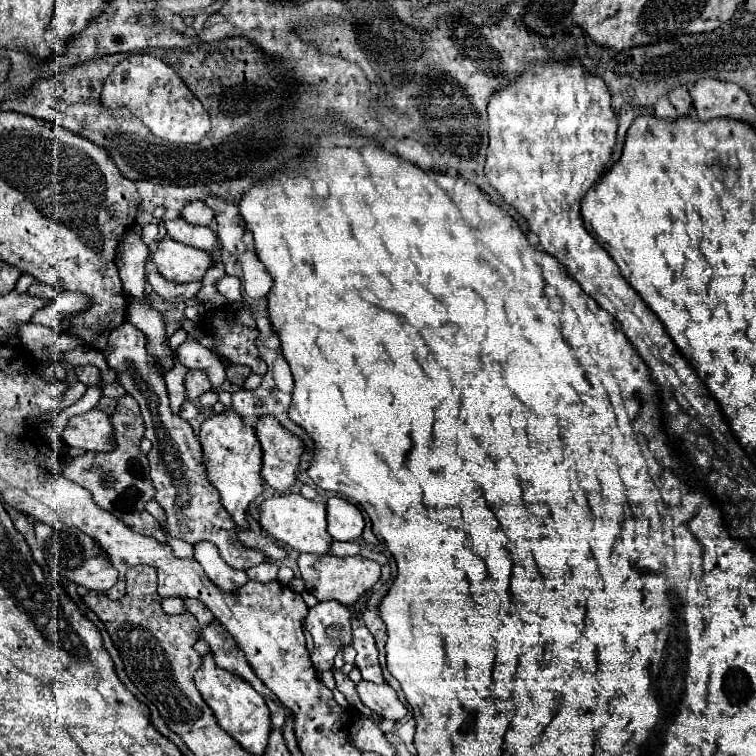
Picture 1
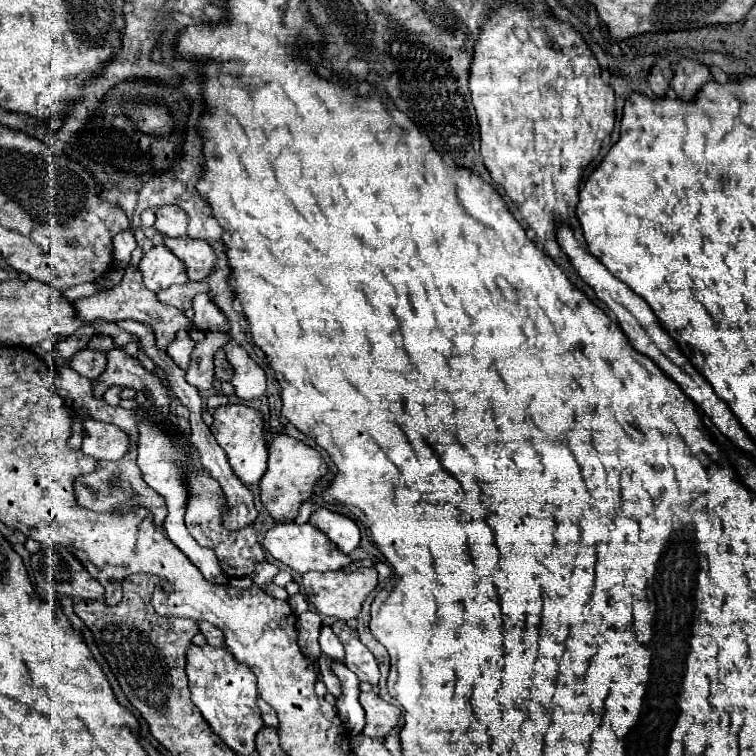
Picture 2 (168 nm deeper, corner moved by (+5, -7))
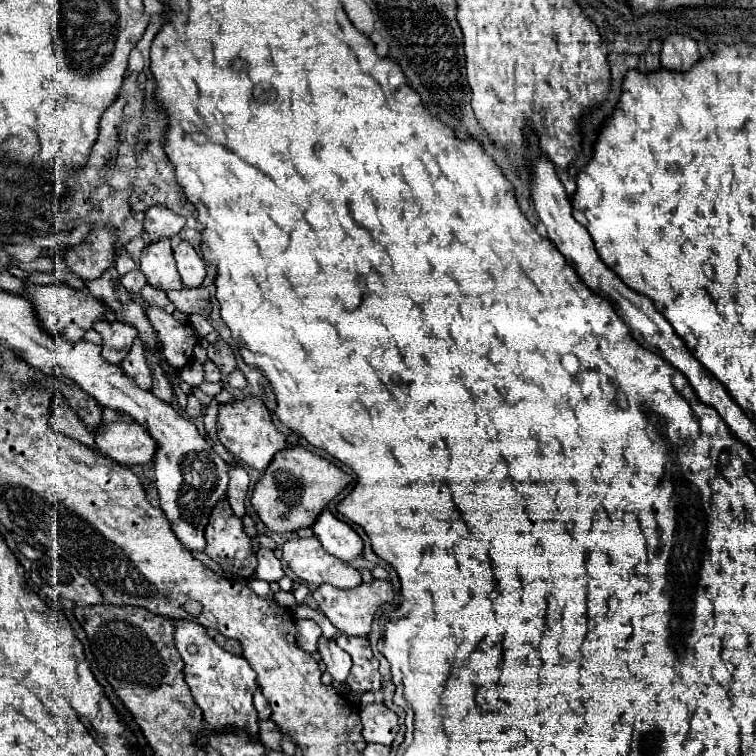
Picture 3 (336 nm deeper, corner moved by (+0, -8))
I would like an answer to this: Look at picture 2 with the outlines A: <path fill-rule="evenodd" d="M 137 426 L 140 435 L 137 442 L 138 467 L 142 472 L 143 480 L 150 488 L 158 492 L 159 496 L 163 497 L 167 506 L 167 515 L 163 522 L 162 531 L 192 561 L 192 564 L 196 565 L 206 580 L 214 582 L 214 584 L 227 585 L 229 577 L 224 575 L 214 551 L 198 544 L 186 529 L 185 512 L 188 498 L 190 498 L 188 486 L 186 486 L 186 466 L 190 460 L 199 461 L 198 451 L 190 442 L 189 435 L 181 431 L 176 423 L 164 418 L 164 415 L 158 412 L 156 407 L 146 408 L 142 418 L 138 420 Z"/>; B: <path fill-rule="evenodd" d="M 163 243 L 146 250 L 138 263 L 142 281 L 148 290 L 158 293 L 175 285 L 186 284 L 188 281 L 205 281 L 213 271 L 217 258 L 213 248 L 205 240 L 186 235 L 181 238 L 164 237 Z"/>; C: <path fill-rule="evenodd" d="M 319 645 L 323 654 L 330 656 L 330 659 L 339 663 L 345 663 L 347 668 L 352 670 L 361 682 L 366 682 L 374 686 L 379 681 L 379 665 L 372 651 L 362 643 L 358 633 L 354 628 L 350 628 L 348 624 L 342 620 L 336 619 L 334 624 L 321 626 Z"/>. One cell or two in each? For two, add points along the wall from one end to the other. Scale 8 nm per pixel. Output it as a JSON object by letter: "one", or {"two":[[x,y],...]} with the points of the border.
{"A":"one","B":{"two":[[163,245],[183,263],[189,280]]},"C":{"two":[[331,626],[332,631],[343,648],[343,662]]}}

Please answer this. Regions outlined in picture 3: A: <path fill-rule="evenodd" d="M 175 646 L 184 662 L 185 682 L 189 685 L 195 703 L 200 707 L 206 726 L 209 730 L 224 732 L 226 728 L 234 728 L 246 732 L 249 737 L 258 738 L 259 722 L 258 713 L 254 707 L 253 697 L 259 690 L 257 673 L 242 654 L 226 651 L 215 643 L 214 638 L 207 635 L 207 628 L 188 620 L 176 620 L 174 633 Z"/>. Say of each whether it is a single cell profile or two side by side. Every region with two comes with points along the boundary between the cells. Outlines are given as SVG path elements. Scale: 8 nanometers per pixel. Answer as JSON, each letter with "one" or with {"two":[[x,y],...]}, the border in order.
{"A":"one"}

